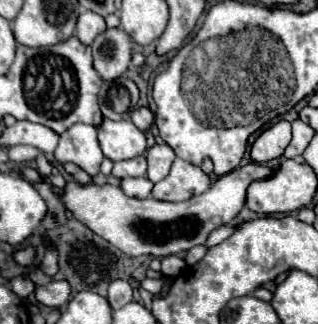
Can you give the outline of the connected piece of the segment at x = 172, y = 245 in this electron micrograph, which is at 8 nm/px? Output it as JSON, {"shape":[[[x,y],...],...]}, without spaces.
{"shape":[[[245,164],[241,168],[235,168],[233,172],[217,178],[211,188],[199,196],[193,196],[185,202],[163,202],[155,198],[129,198],[119,186],[81,186],[81,184],[67,184],[65,190],[57,190],[61,202],[73,212],[77,220],[81,220],[85,226],[89,226],[95,234],[103,236],[107,242],[117,246],[121,252],[129,256],[141,256],[141,254],[153,254],[157,258],[169,256],[169,254],[181,254],[193,246],[205,244],[207,236],[219,228],[219,224],[231,222],[247,200],[247,188],[255,180],[267,180],[275,168],[263,166],[263,164]]]}

